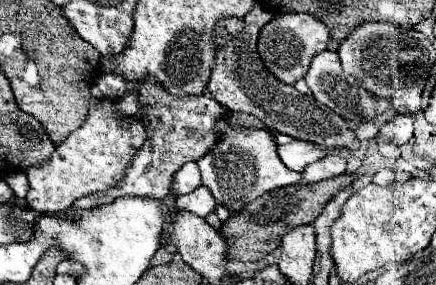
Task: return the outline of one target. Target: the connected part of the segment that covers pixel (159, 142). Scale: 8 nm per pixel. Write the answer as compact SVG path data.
M145 79L141 85L141 109L145 111L145 127L147 127L147 141L143 147L135 153L127 175L117 183L117 187L97 193L97 197L85 197L79 199L71 213L77 213L77 209L93 209L97 205L107 205L109 201L115 201L119 197L157 197L163 201L171 189L173 175L181 165L189 161L199 161L213 145L221 139L221 129L217 129L217 121L229 117L229 111L225 111L215 99L203 95L189 95L189 97L171 97L163 87L159 87L153 79Z

